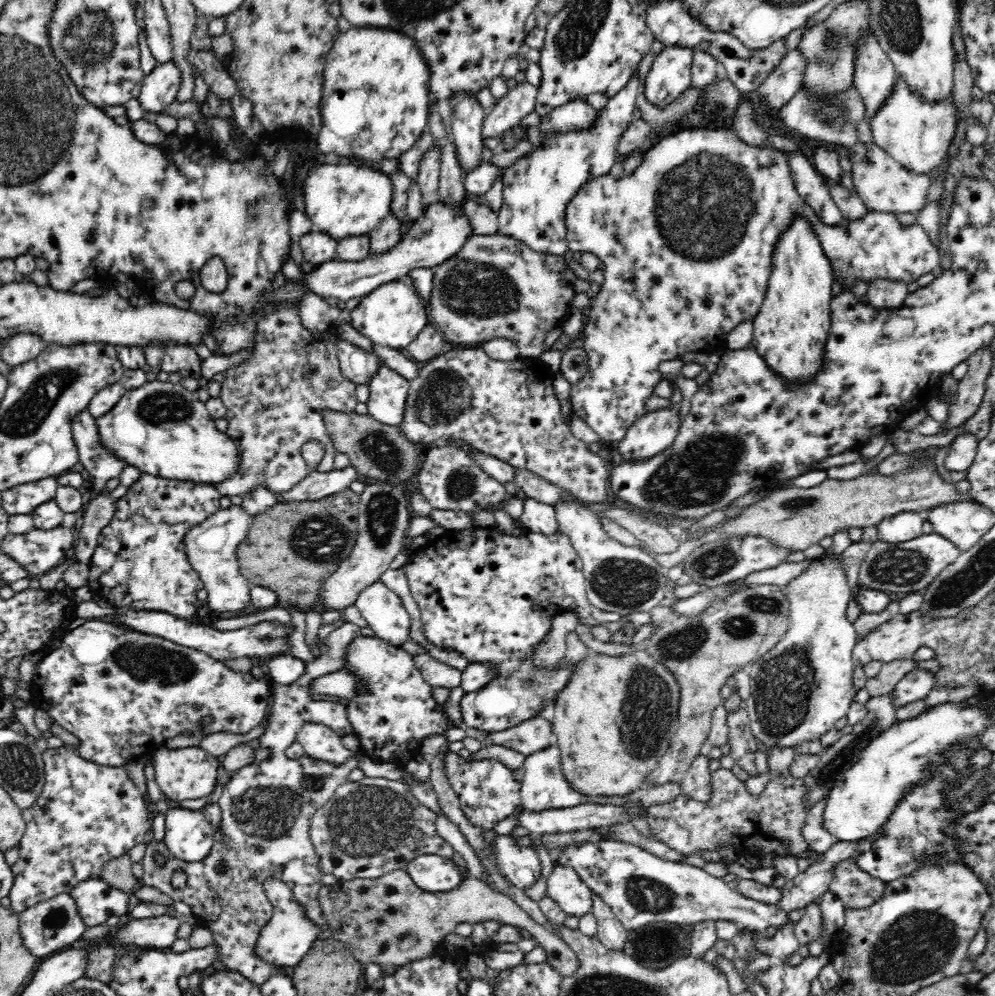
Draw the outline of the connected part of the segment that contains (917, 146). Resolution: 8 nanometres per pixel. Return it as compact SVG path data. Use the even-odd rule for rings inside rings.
M898 79L892 96L870 119L873 141L915 174L929 174L943 163L955 137L959 116L953 102L927 102Z

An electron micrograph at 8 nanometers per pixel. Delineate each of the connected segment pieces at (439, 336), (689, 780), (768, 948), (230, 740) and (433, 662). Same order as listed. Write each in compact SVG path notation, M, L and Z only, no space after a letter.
M434 324L426 325L417 337L403 349L415 361L426 362L444 352L444 335Z
M698 754L690 764L688 772L680 782L682 794L696 800L696 802L710 802L712 800L712 773L708 767L709 757Z
M788 920L777 928L777 932L772 937L766 937L764 932L756 931L754 936L754 945L758 951L766 955L773 954L781 960L788 960L794 954L798 953L799 940L795 935L794 922Z
M268 718L266 721L256 726L256 728L252 728L250 732L246 732L246 734L228 734L228 732L213 732L212 734L206 734L206 736L199 738L199 746L210 753L210 755L220 758L235 745L260 738L265 732L266 722L268 722Z
M426 653L414 656L414 661L416 668L431 687L451 689L460 685L461 670L452 668Z

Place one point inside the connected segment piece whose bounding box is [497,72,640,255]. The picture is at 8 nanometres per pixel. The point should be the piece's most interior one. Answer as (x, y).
(537, 188)

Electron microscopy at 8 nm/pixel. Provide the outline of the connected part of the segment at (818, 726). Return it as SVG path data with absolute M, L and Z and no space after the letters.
M826 552L813 560L809 568L798 579L781 588L790 601L790 624L786 634L762 659L751 664L750 698L745 700L753 735L765 748L796 749L802 742L819 740L826 732L832 730L839 718L847 716L854 701L856 689L852 684L855 664L851 660L855 645L858 642L854 624L846 619L848 602L854 598L852 587L848 586L846 569L842 556L831 560Z

